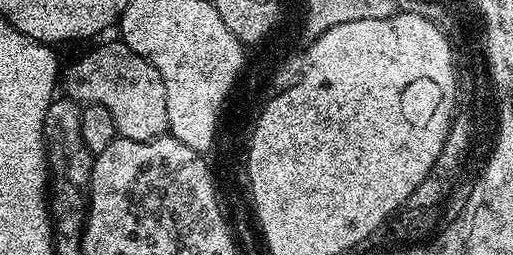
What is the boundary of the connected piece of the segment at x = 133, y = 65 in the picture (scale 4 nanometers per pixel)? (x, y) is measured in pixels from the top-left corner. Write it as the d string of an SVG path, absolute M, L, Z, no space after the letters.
M122 40L107 41L91 49L80 61L66 66L61 77L61 89L72 101L84 106L100 105L109 111L120 137L151 141L168 132L165 107L165 83L157 71L141 55L137 55Z

